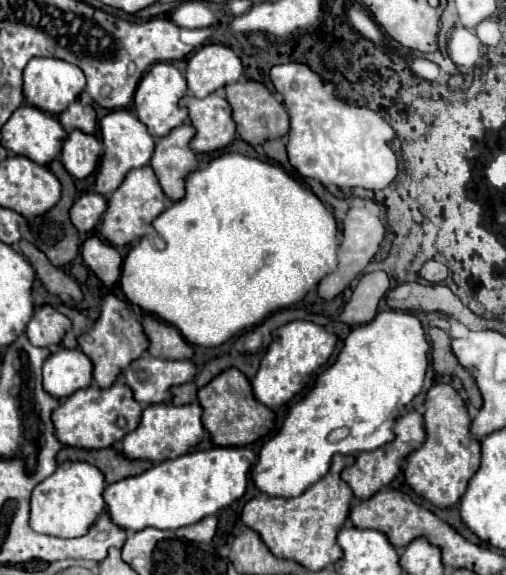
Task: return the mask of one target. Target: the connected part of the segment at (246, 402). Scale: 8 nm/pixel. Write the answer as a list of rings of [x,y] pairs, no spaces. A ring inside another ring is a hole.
[[[227,369],[221,375],[217,375],[213,381],[199,389],[197,397],[199,405],[203,407],[203,425],[209,431],[215,445],[221,447],[249,445],[273,429],[275,413],[253,397],[249,379],[237,369]]]

